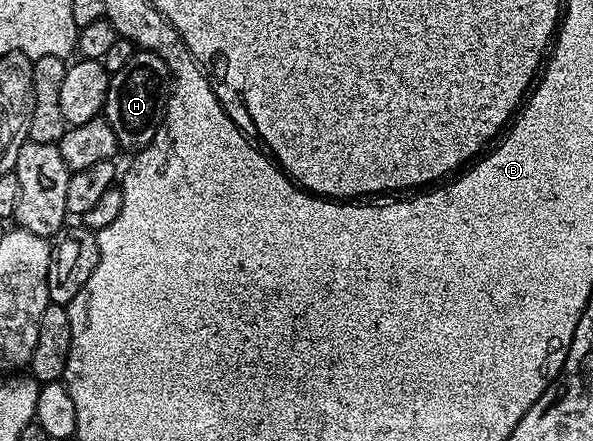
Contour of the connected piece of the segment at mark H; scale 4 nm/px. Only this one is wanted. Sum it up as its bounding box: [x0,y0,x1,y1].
[102,50,169,151]

